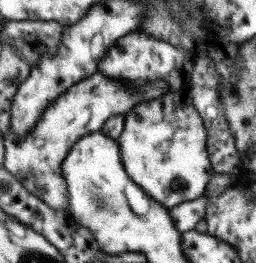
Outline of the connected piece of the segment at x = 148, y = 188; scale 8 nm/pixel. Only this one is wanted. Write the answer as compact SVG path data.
M185 90L169 91L157 99L142 101L126 112L122 132L115 139L121 163L133 184L167 209L195 200L204 194L209 180L215 175L206 152L206 133L203 122Z

